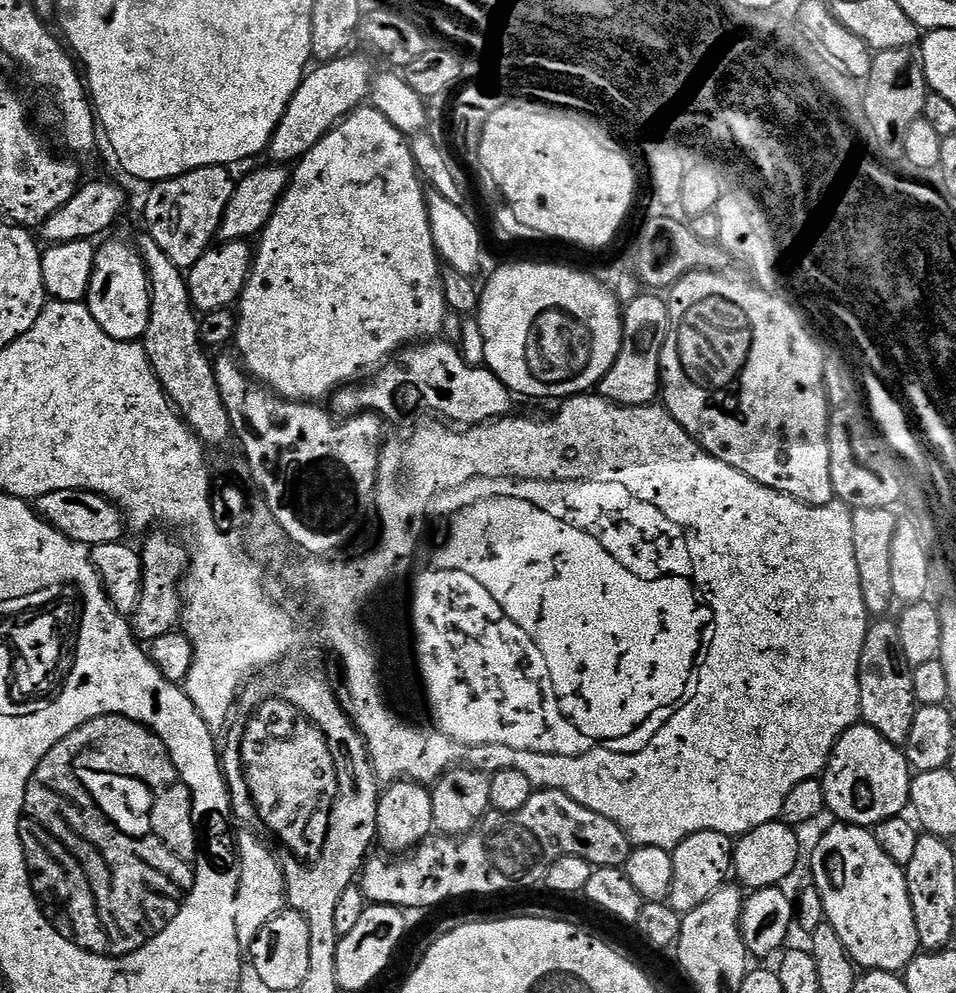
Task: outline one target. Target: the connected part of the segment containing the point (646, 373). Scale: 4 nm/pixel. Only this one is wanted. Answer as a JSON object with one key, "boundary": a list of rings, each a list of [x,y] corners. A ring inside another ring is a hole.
{"boundary":[[[659,295],[636,296],[622,308],[624,345],[620,347],[614,366],[602,377],[598,385],[599,395],[622,408],[643,408],[662,392],[660,382],[660,355],[668,333],[668,306]]]}

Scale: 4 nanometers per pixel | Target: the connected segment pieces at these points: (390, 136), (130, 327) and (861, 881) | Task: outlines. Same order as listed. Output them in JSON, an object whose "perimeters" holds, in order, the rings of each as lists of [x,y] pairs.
{"perimeters":[[[[371,106],[357,108],[335,128],[331,128],[307,154],[300,157],[295,167],[291,169],[288,188],[276,203],[274,214],[260,233],[258,243],[260,245],[255,245],[254,248],[252,273],[248,275],[238,301],[234,348],[237,348],[235,351],[244,365],[244,371],[285,400],[324,402],[339,384],[351,385],[357,379],[355,376],[359,368],[379,369],[385,361],[395,357],[405,346],[441,335],[443,319],[450,309],[443,294],[443,275],[440,270],[442,261],[436,252],[434,238],[430,234],[426,184],[412,157],[409,137],[400,132],[398,126],[388,121],[377,108]]],[[[108,240],[96,249],[94,274],[86,303],[98,326],[116,341],[136,342],[143,339],[149,326],[150,296],[148,268],[139,251],[124,240]]],[[[833,823],[829,832],[820,836],[812,848],[812,880],[816,892],[822,898],[827,923],[838,930],[842,946],[852,956],[853,962],[864,970],[886,970],[903,973],[918,954],[918,930],[914,926],[914,910],[908,893],[908,877],[905,869],[891,860],[878,846],[875,835],[859,824]]]]}

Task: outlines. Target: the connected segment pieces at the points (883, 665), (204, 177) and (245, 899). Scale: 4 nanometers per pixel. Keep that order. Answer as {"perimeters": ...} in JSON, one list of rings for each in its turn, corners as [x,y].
{"perimeters":[[[[876,618],[868,625],[866,642],[862,646],[860,659],[860,720],[869,724],[886,742],[903,746],[910,734],[910,726],[914,726],[914,714],[917,710],[914,682],[912,681],[912,668],[904,661],[902,646],[898,638],[898,623],[892,618]]],[[[215,164],[209,168],[195,168],[181,176],[153,183],[149,187],[152,189],[149,190],[148,201],[144,204],[144,220],[148,223],[147,235],[152,236],[158,246],[162,246],[166,258],[170,258],[170,262],[174,262],[174,266],[181,270],[192,268],[194,262],[198,262],[198,258],[202,258],[202,254],[213,247],[217,239],[226,206],[230,206],[230,198],[236,189],[236,180],[228,172],[231,171],[227,167]]],[[[245,832],[237,837],[236,845],[240,857],[240,885],[236,901],[238,902],[238,942],[241,949],[251,949],[254,938],[258,938],[258,930],[270,922],[277,914],[285,911],[288,891],[284,889],[284,871],[269,845],[259,835]]]]}

